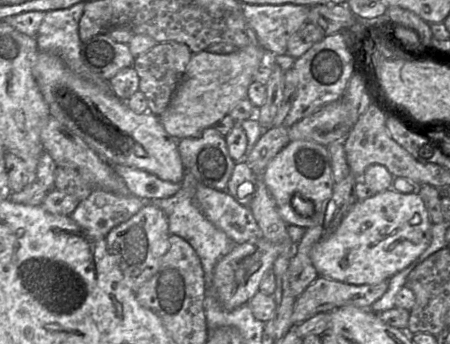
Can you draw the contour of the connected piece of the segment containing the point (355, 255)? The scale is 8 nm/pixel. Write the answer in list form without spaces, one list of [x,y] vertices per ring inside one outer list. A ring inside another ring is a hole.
[[[392,188],[356,201],[342,219],[337,230],[311,250],[311,260],[322,277],[353,285],[378,284],[408,267],[431,243],[430,217],[417,192],[400,193]]]

